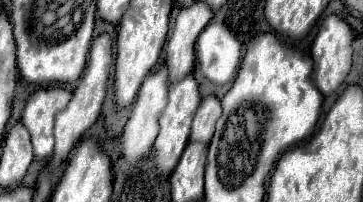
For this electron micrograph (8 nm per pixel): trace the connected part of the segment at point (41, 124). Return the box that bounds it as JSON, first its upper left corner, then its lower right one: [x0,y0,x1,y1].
[22,87,72,161]

